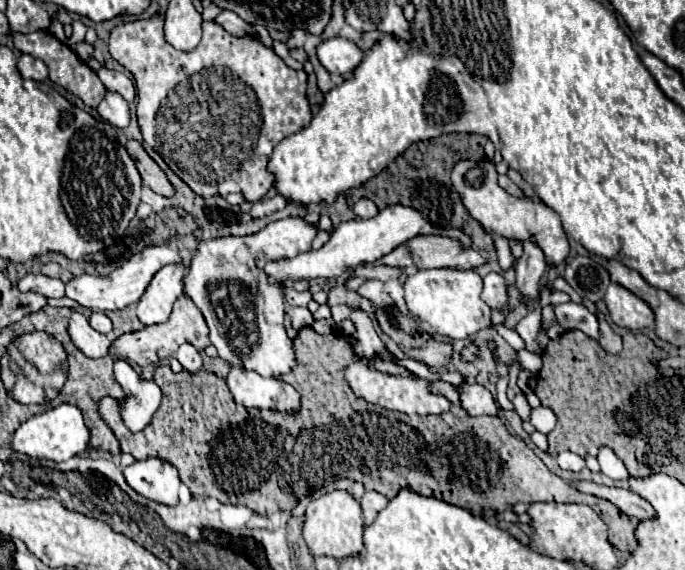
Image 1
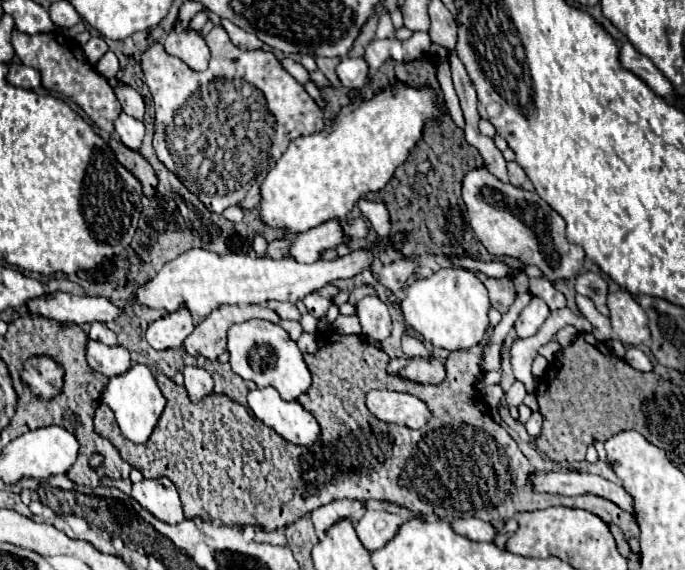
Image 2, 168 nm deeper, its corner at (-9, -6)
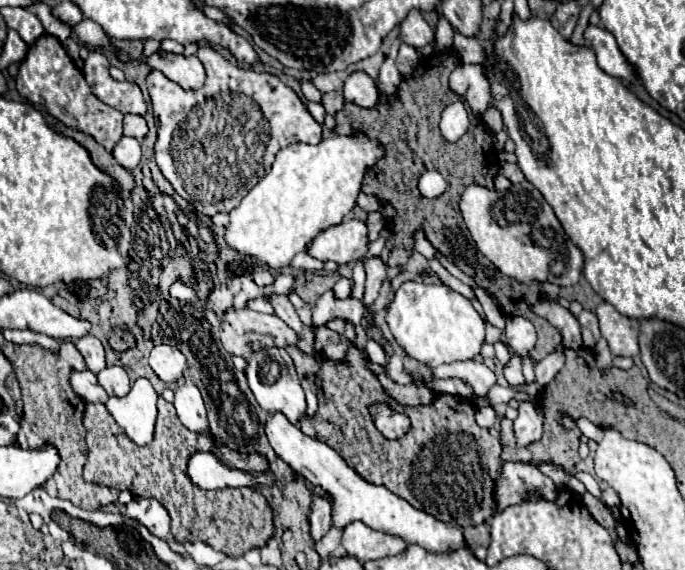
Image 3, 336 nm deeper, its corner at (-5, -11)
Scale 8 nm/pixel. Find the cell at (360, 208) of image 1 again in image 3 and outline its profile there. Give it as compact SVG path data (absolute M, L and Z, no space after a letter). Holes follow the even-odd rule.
M361 192L361 194L357 196L357 204L359 204L359 206L365 210L365 212L373 212L373 210L379 210L379 208L381 208L379 200L377 200L375 196L365 194L365 192Z

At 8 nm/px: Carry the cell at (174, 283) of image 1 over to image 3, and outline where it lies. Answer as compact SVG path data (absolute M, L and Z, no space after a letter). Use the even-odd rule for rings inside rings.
M161 344L153 348L149 356L149 366L163 382L179 382L183 378L187 362L177 346Z

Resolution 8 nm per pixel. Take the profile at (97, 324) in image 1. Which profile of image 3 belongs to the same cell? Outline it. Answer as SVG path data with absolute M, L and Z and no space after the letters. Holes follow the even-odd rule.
M87 334L87 336L79 338L75 342L75 348L81 352L81 356L87 364L87 370L91 370L93 374L99 374L105 368L105 348L95 336Z

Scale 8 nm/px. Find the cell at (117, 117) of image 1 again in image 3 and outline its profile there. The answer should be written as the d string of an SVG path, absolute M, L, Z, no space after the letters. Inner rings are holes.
M123 136L119 140L119 144L115 146L113 150L113 156L115 156L115 162L127 170L133 170L139 160L141 160L141 146L139 146L139 140L131 140L127 136Z

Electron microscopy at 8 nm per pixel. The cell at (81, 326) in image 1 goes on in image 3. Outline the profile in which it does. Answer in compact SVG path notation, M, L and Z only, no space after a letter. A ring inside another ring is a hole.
M111 366L99 372L99 384L105 388L109 396L127 396L129 394L129 376L121 366Z

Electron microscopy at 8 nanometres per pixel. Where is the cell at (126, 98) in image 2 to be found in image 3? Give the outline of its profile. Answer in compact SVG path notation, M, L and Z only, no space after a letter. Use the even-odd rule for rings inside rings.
M127 114L123 120L123 134L131 136L131 138L145 138L147 136L147 122L143 116L131 116Z

